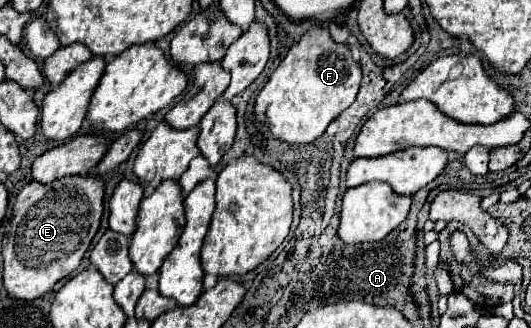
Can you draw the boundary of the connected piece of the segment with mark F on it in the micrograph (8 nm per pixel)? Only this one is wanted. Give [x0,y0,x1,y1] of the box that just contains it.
[254,26,360,144]

